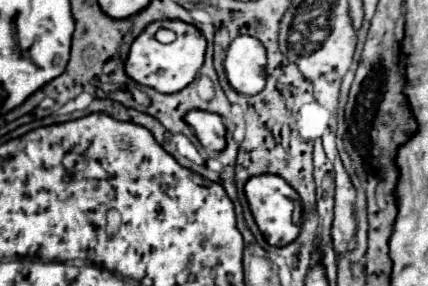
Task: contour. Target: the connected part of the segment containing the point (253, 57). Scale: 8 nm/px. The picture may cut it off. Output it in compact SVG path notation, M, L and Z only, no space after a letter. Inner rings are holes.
M250 35L236 37L224 59L228 83L242 95L256 95L266 85L266 51L258 39Z

